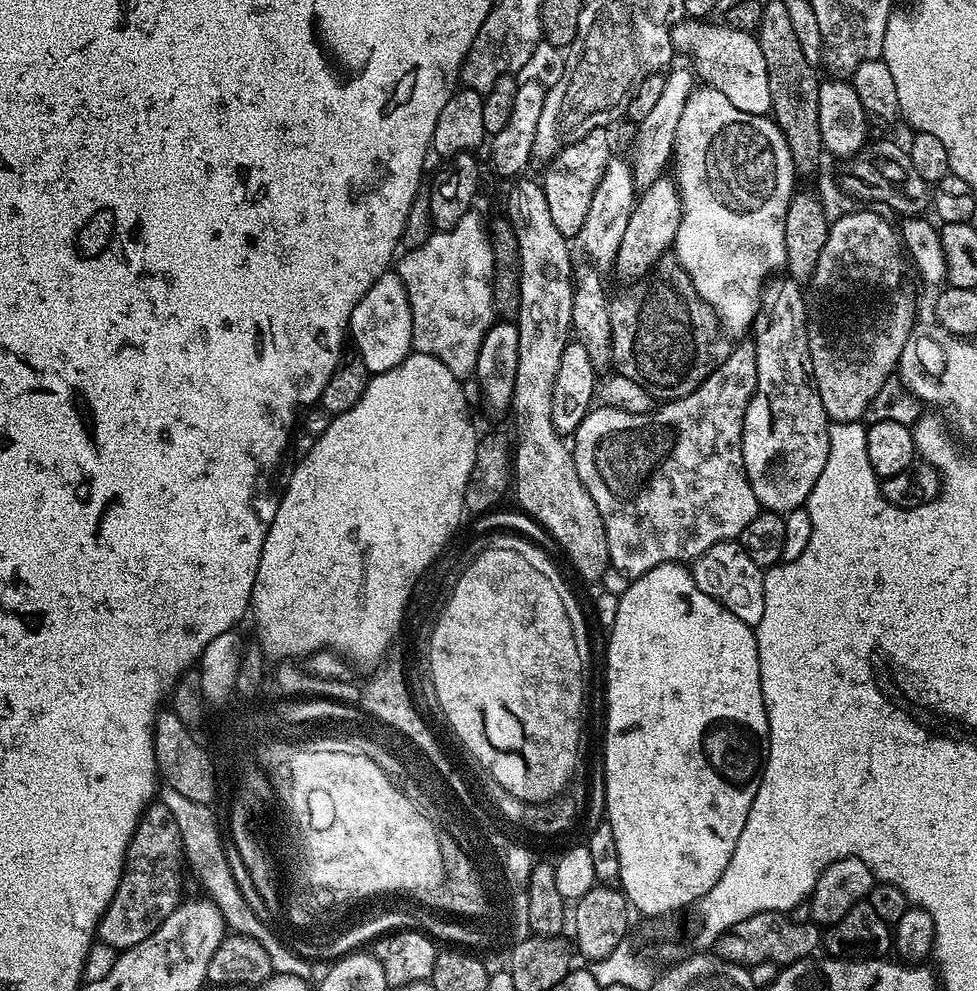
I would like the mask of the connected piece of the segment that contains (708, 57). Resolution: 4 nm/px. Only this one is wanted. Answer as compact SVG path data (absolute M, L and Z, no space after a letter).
M690 18L681 21L671 27L672 45L677 53L688 54L694 60L697 77L730 98L738 110L759 116L767 115L772 108L769 79L766 76L765 55L755 35L725 24L710 24L712 22L708 20Z

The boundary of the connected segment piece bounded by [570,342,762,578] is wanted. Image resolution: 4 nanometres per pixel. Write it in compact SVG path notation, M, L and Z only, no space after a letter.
M748 342L748 344L738 345L721 364L719 361L713 367L712 373L690 395L683 396L680 400L661 403L655 411L643 412L642 414L630 414L623 412L623 410L596 406L588 411L586 418L582 418L582 422L576 427L576 431L570 440L572 461L574 462L574 470L578 472L578 478L582 480L582 486L586 486L590 498L594 498L594 506L598 506L598 514L602 514L602 522L606 526L608 563L615 571L617 568L618 571L625 572L628 578L641 576L654 566L670 564L680 558L684 552L684 539L691 532L696 532L697 553L703 554L708 551L711 544L717 544L720 540L736 540L744 533L746 526L750 526L750 522L754 522L754 518L762 509L759 502L754 498L754 492L750 490L750 482L744 473L740 434L744 421L744 411L755 388L756 346L755 343Z

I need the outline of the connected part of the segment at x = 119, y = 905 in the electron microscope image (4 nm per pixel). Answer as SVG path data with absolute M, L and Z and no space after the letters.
M159 802L148 805L128 844L118 890L100 920L98 936L117 950L138 946L182 903L180 887L186 878L183 838L170 810Z

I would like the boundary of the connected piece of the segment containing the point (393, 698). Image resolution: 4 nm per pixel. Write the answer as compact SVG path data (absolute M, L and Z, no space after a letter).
M398 644L389 645L387 651L384 652L383 658L375 665L373 672L372 678L367 682L366 686L363 685L361 691L361 709L373 713L378 721L386 720L386 722L390 722L392 726L396 726L396 728L400 728L402 732L406 732L408 736L412 736L412 740L416 740L416 744L420 744L420 748L422 748L422 750L428 754L428 758L438 766L438 770L444 772L444 776L450 776L450 782L454 782L450 790L454 790L454 792L458 794L458 792L460 792L460 790L456 788L456 786L458 786L458 780L456 780L456 776L452 774L452 770L448 768L448 764L446 764L446 760L442 758L442 754L438 752L438 748L436 748L432 737L432 728L429 724L427 725L422 718L424 716L417 708L415 701L414 704L412 702L406 682L406 674L404 672L402 650L398 647Z

